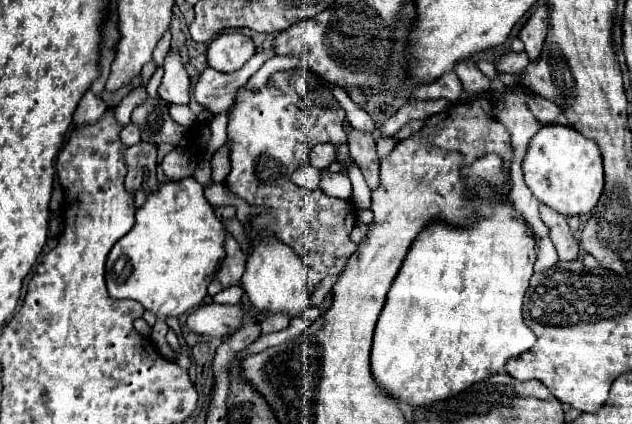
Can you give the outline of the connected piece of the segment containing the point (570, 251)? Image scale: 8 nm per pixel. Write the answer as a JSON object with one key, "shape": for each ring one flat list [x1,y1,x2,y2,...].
{"shape":[[540,204,540,218,550,230,550,238,556,246,560,260,576,260,580,256,580,242,574,238,566,224,566,216,560,212,548,208,546,204]]}

